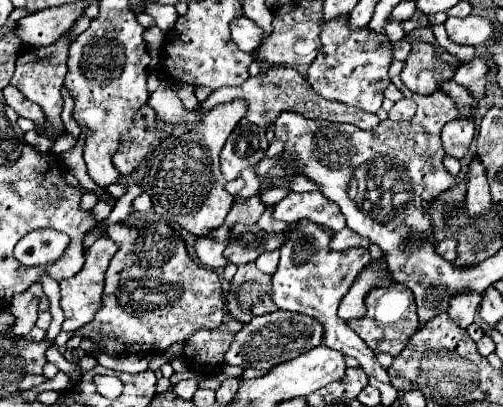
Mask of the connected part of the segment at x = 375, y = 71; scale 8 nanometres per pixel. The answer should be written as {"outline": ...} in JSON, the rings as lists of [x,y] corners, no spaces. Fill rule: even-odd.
{"outline":[[[339,16],[321,24],[321,44],[323,46],[317,58],[309,64],[307,70],[307,80],[313,90],[323,98],[339,100],[343,104],[375,114],[381,108],[383,92],[389,86],[387,70],[393,60],[389,52],[389,38],[369,28],[351,30],[349,16]]]}

